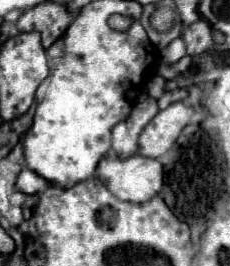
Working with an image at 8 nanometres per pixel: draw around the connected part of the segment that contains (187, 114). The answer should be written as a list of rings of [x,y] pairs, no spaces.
[[[173,102],[145,126],[139,136],[139,154],[147,158],[161,158],[171,150],[181,130],[189,124],[193,110],[183,102]]]

